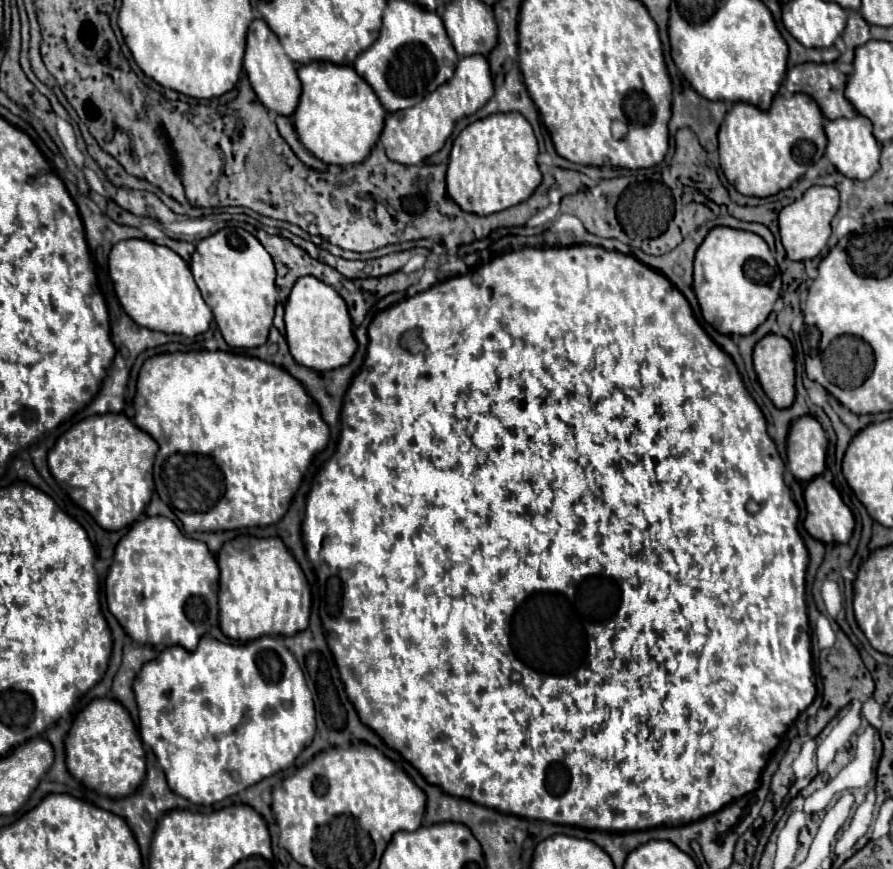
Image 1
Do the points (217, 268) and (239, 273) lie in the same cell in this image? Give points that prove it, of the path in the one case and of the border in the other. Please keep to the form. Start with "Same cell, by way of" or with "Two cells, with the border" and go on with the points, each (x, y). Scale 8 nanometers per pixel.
Same cell, by way of (229, 277)

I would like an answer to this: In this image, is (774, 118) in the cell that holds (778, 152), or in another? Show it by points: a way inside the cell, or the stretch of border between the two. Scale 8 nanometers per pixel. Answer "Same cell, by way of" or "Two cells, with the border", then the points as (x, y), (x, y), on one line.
Same cell, by way of (780, 127)

